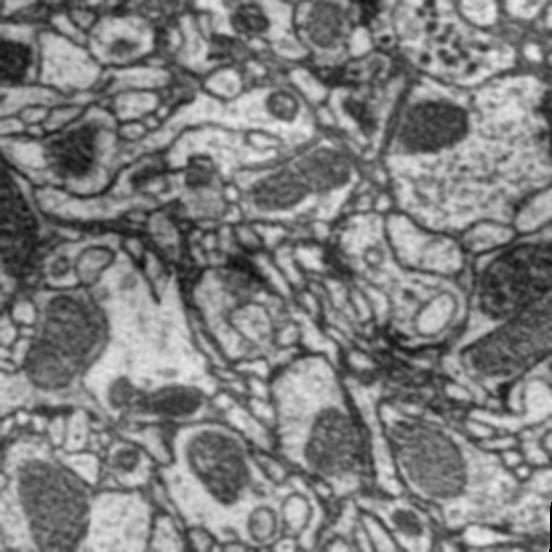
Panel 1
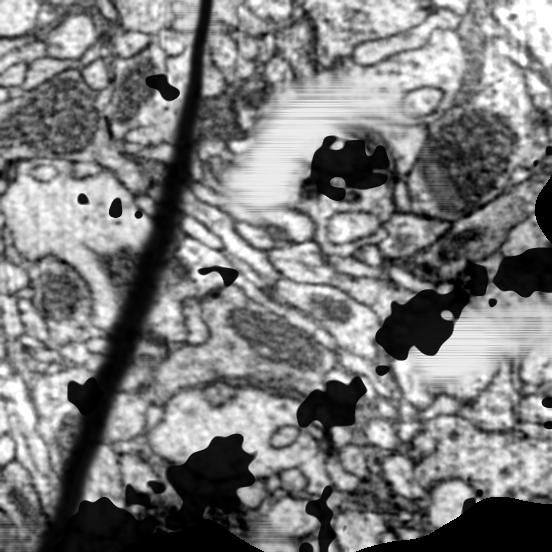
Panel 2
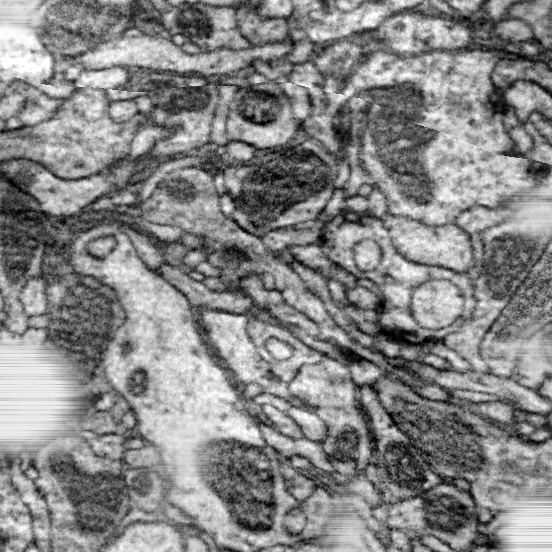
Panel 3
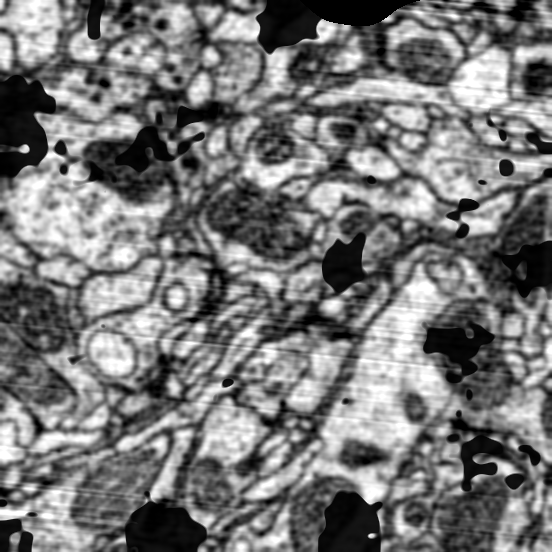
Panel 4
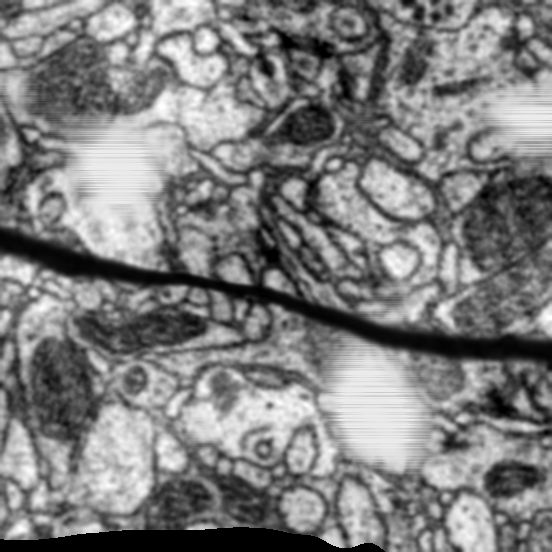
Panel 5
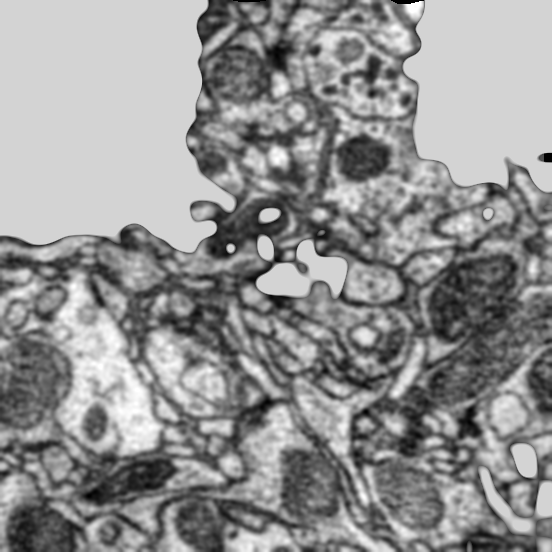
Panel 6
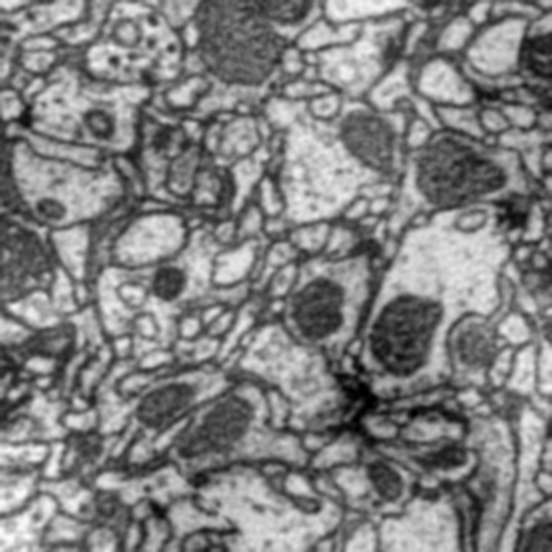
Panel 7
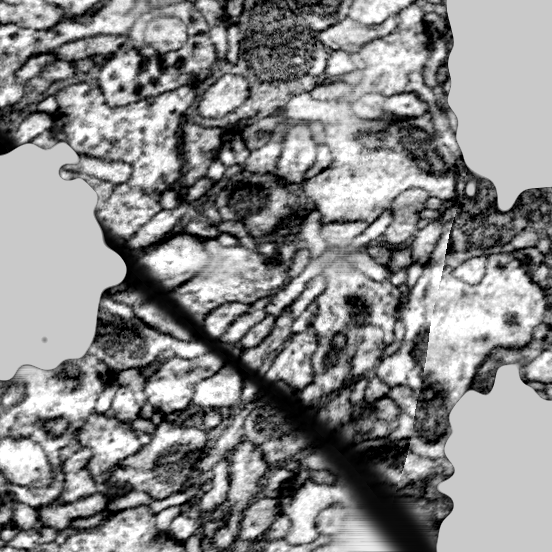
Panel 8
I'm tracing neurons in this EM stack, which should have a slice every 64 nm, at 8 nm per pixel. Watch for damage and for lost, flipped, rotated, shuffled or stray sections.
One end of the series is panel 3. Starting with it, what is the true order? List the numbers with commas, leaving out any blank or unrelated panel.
3, 4, 1, 6, 5, 8, 2, 7

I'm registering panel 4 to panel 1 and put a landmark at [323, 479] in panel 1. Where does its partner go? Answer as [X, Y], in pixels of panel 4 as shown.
[215, 521]

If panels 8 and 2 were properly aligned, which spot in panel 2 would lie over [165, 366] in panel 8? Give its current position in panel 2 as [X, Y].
[403, 285]

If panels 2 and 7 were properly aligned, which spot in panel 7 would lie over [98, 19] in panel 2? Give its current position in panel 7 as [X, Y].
[409, 73]

